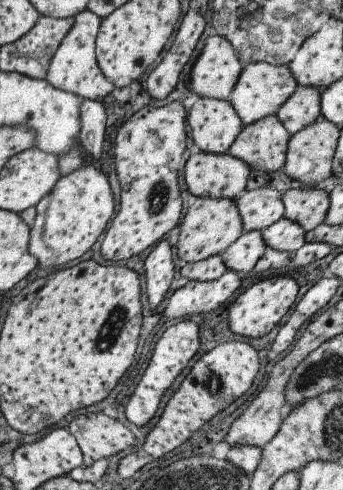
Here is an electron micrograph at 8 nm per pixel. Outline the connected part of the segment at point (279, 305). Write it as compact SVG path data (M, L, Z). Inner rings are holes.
M279 276L266 278L254 284L233 303L228 314L228 324L230 330L235 334L244 337L260 338L267 335L279 322L296 300L298 294L298 284L291 278Z

